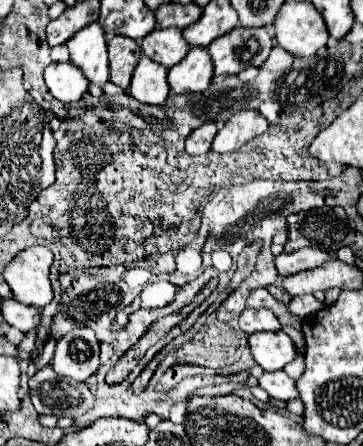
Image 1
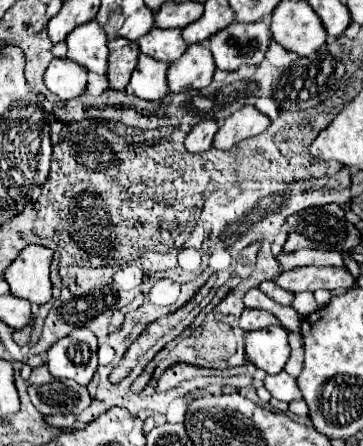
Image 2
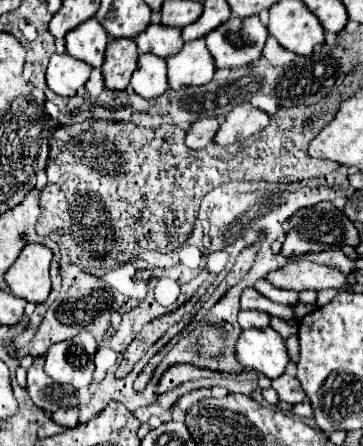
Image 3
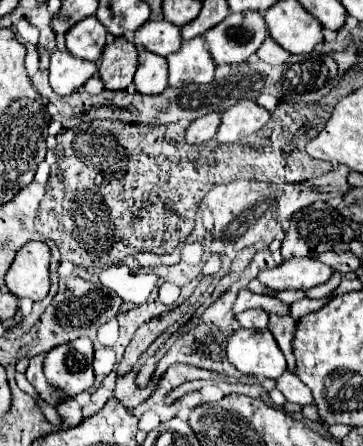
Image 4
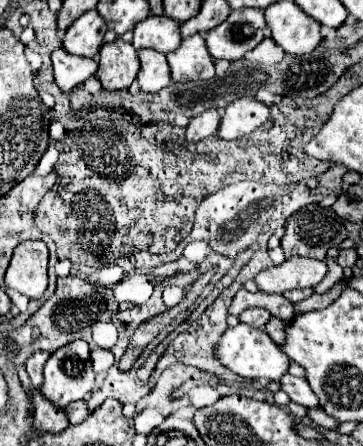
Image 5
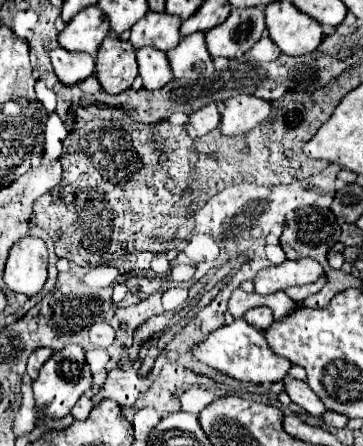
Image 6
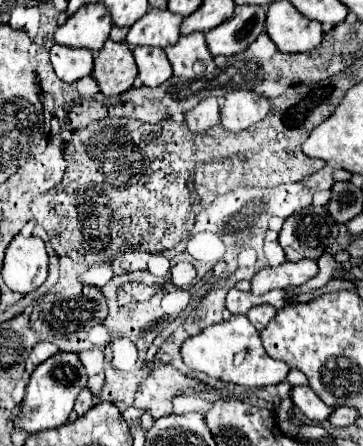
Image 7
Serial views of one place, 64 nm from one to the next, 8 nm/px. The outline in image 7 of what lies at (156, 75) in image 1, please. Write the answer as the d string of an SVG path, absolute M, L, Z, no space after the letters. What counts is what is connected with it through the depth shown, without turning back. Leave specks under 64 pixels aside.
M148 46L134 48L134 58L138 64L138 76L150 88L156 88L158 84L166 82L172 76L172 66L168 64L164 50L160 48L148 48Z

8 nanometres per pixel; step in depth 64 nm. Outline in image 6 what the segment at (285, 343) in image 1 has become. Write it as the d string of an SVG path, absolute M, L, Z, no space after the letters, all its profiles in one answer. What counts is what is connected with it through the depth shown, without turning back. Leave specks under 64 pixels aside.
M236 318L232 324L212 330L206 336L206 340L200 340L198 344L194 344L190 352L198 362L204 362L206 366L210 366L230 378L236 378L242 382L252 382L252 384L262 384L262 386L270 386L274 382L284 380L284 376L288 374L288 370L292 366L286 358L276 356L268 348L264 334L258 332L256 328L252 328L244 318Z

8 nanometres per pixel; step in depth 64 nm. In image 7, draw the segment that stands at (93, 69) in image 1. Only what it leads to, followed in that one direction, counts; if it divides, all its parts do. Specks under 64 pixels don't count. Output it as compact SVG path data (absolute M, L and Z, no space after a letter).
M102 2L84 4L84 8L76 10L64 24L60 24L54 32L54 40L72 48L88 48L98 52L108 40L112 28L112 20L108 16L108 8Z

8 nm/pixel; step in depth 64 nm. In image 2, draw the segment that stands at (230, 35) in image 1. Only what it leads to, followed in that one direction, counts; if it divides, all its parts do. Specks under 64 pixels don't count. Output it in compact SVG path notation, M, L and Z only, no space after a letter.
M262 20L256 24L232 22L208 40L218 70L238 70L240 66L256 66L262 62L270 42L270 28Z

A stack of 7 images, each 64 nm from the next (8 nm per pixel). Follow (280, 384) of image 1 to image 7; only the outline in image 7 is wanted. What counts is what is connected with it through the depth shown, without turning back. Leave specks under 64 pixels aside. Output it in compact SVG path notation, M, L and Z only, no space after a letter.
M292 388L290 394L294 406L298 406L312 422L324 422L330 418L332 408L328 408L328 404L324 404L314 392L312 388Z

